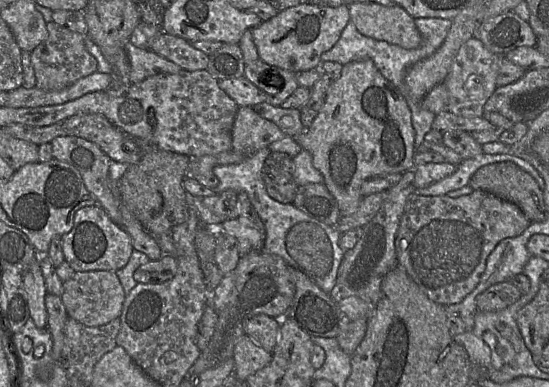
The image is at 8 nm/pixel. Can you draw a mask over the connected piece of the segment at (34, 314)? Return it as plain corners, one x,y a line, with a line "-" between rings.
33,261
23,274
23,287
27,294
30,317
38,328
46,328
48,313
45,297
47,290
39,261

